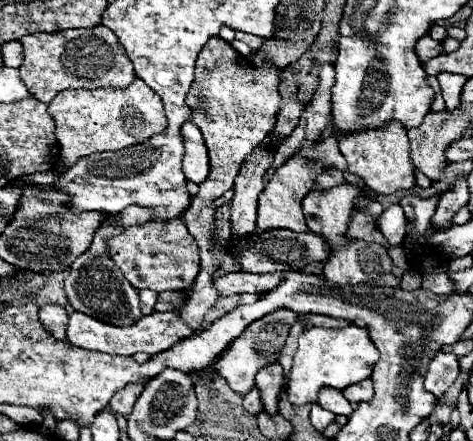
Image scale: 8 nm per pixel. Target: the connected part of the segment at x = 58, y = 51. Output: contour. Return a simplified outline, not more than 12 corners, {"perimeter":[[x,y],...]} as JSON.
{"perimeter":[[111,29],[21,37],[31,95],[127,87],[133,63]]}

